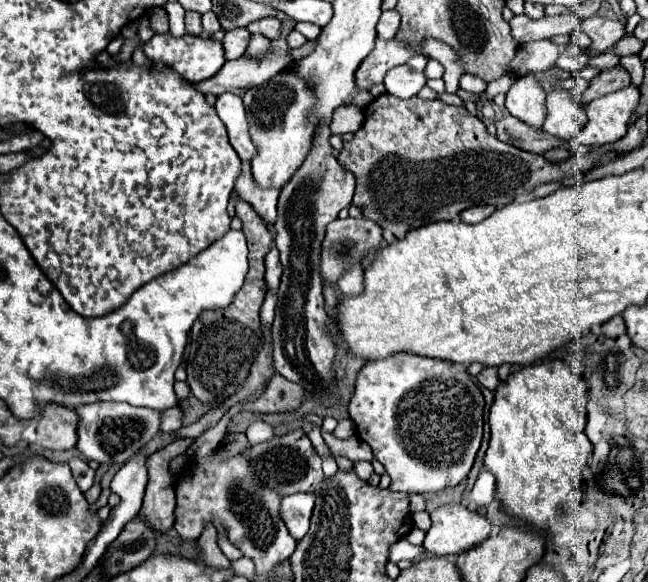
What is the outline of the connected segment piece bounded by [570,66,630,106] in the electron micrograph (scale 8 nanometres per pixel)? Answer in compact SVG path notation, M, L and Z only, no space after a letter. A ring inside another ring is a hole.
M614 66L610 70L600 72L598 76L594 76L584 92L570 90L570 94L572 94L572 98L576 102L586 106L586 104L590 104L596 98L600 98L604 94L610 94L610 92L616 92L616 90L626 88L626 86L630 86L630 74L622 66Z

